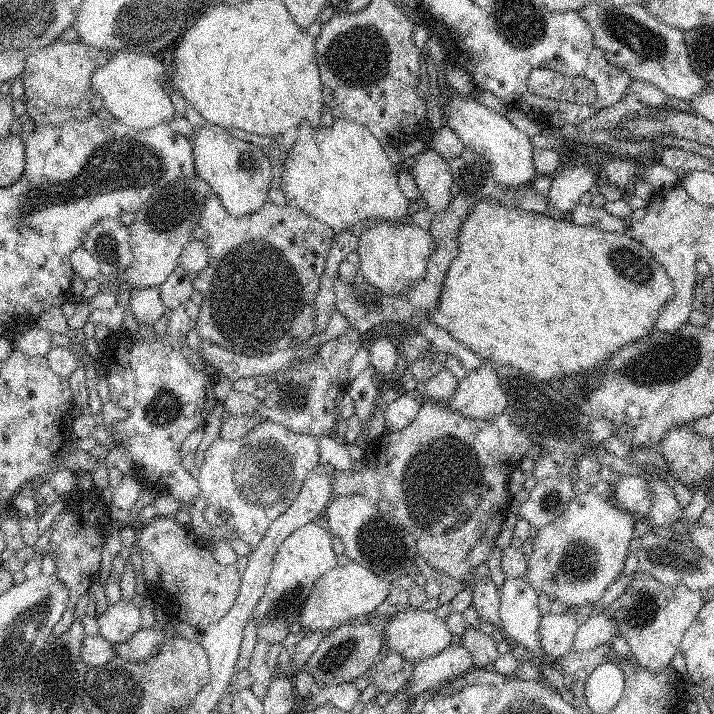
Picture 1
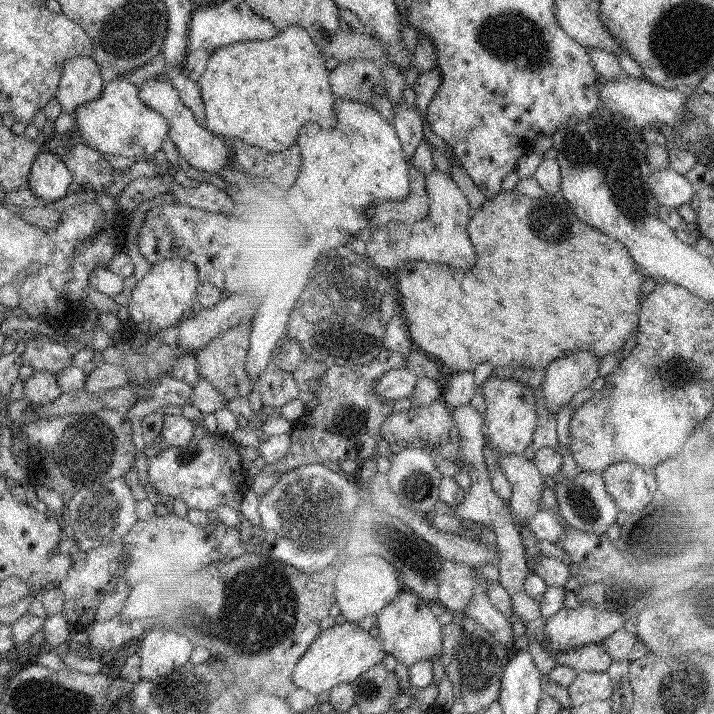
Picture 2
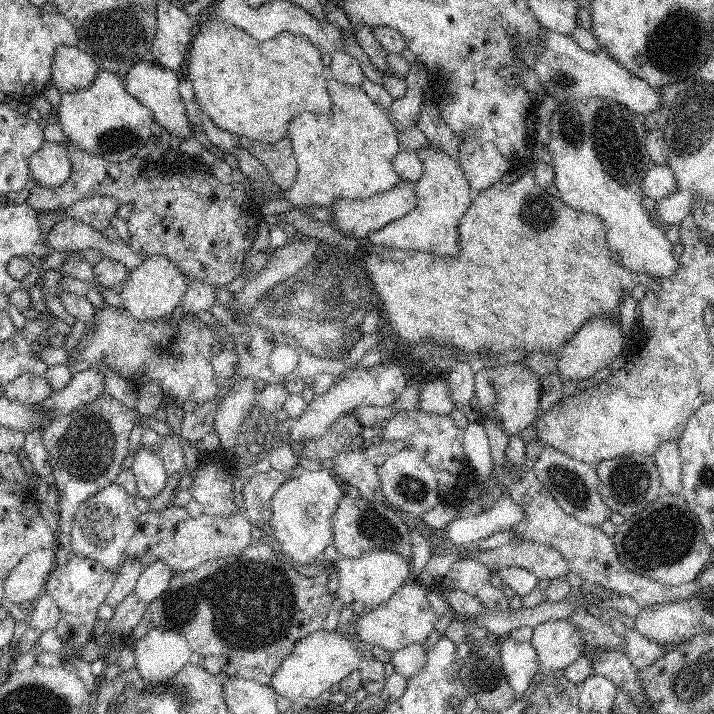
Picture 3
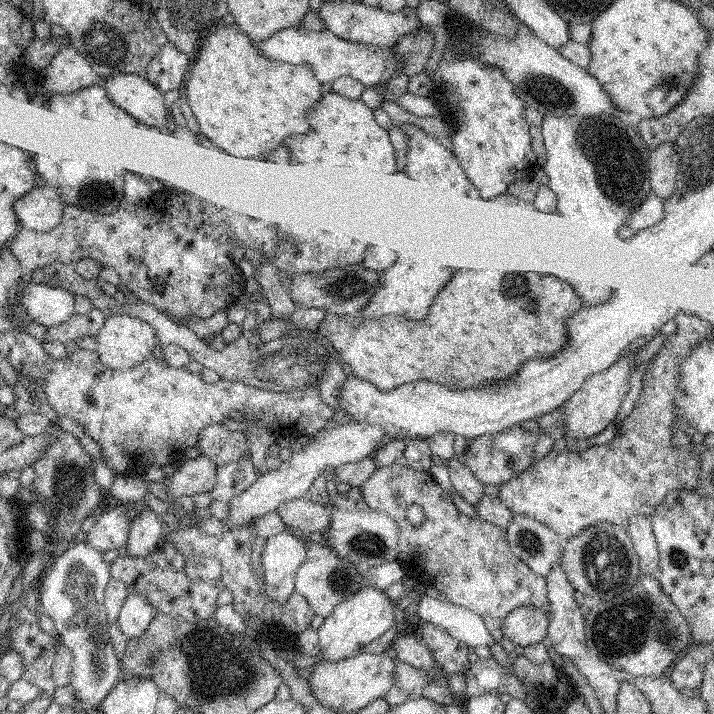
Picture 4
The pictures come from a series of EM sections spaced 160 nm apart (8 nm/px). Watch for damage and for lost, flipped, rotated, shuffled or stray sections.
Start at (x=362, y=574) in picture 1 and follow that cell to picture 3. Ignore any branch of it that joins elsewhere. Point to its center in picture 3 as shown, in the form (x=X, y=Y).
(x=320, y=660)

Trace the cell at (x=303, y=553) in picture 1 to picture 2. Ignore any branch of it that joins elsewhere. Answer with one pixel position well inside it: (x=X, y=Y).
(x=365, y=587)

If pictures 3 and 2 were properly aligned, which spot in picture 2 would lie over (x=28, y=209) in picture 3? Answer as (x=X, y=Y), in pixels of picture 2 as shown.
(x=28, y=209)

